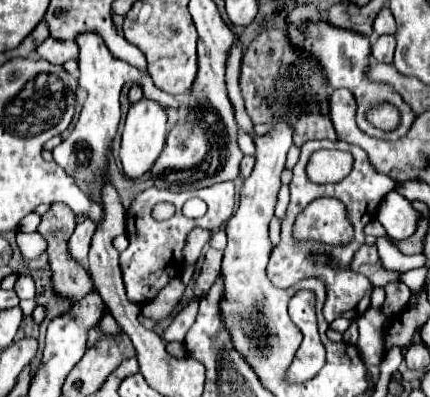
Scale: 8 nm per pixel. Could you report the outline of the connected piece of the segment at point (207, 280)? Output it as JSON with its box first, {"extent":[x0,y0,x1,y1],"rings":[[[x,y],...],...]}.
{"extent":[195,250,223,298],"rings":[[[207,250],[203,270],[201,270],[201,274],[197,278],[197,284],[195,284],[195,294],[199,298],[205,296],[209,292],[209,286],[213,286],[213,282],[217,280],[219,268],[221,268],[221,258],[223,258],[223,252],[219,252],[219,250]]]}

